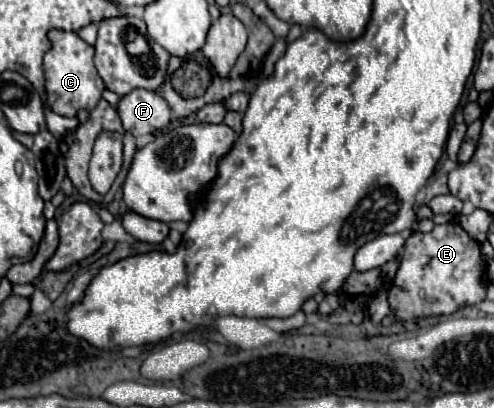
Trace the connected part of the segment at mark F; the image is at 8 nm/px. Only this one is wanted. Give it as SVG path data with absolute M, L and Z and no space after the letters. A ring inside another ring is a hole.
M132 89L132 93L120 97L118 115L122 125L132 135L146 135L162 129L170 123L170 105L158 91Z

